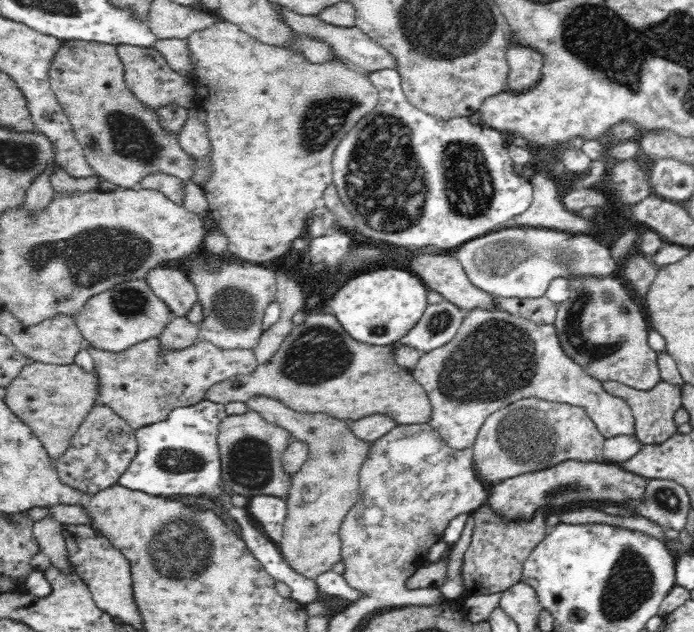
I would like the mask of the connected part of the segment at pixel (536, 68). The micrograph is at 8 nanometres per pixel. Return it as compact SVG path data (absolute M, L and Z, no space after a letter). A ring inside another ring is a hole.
M508 36L508 86L506 92L524 92L542 78L544 54L532 46L510 42Z

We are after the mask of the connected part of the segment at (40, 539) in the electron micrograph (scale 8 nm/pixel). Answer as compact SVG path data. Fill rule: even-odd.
M46 514L42 520L38 520L34 524L34 538L40 544L42 552L50 556L52 564L58 566L60 570L66 572L74 572L70 562L68 562L68 546L64 540L64 532L62 532L62 522L58 522L52 514Z

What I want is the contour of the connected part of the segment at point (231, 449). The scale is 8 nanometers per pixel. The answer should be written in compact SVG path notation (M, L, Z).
M248 410L238 416L226 416L220 424L218 444L222 456L222 490L228 494L242 494L248 498L276 496L288 498L294 482L294 474L288 474L282 466L282 454L290 446L292 436L282 426L274 426L264 420L256 410Z

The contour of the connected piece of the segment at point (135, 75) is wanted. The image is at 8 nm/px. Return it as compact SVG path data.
M120 44L118 46L118 56L124 62L126 86L138 96L140 102L148 104L154 110L158 110L158 108L162 108L166 104L172 104L172 102L176 102L180 106L186 106L186 108L194 106L196 88L192 86L192 80L182 76L182 74L178 74L176 70L172 70L172 66L166 62L162 52L158 52L156 48Z

